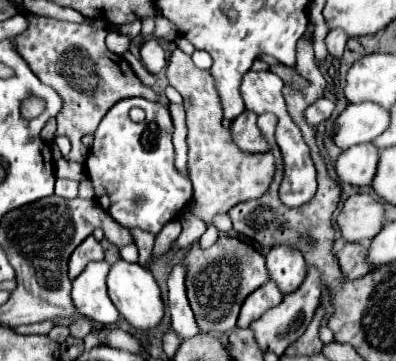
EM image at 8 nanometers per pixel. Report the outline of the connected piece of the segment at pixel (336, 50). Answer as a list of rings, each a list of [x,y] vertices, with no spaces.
[[[336,28],[336,30],[330,30],[328,36],[326,36],[326,48],[330,52],[330,56],[334,56],[336,60],[342,58],[342,52],[344,52],[344,46],[348,42],[348,36],[344,30]]]

